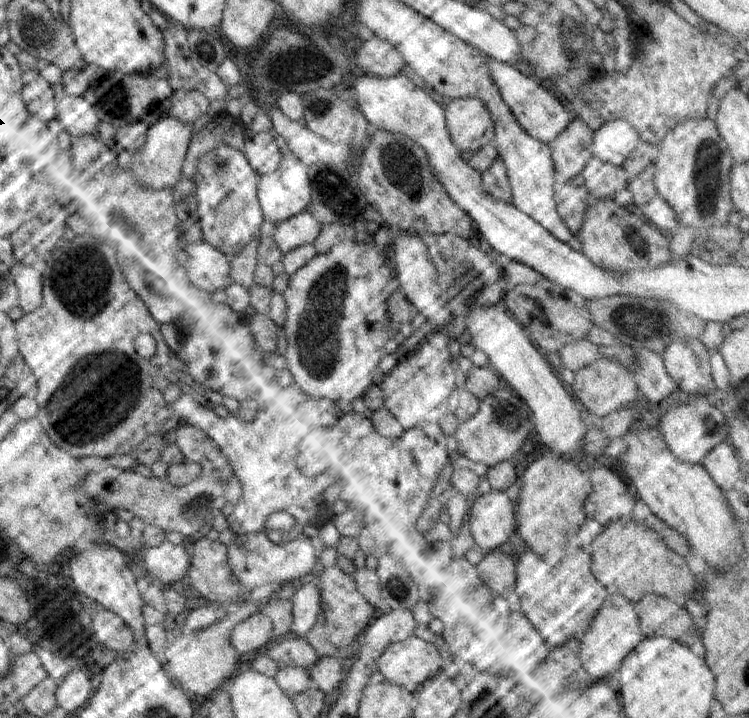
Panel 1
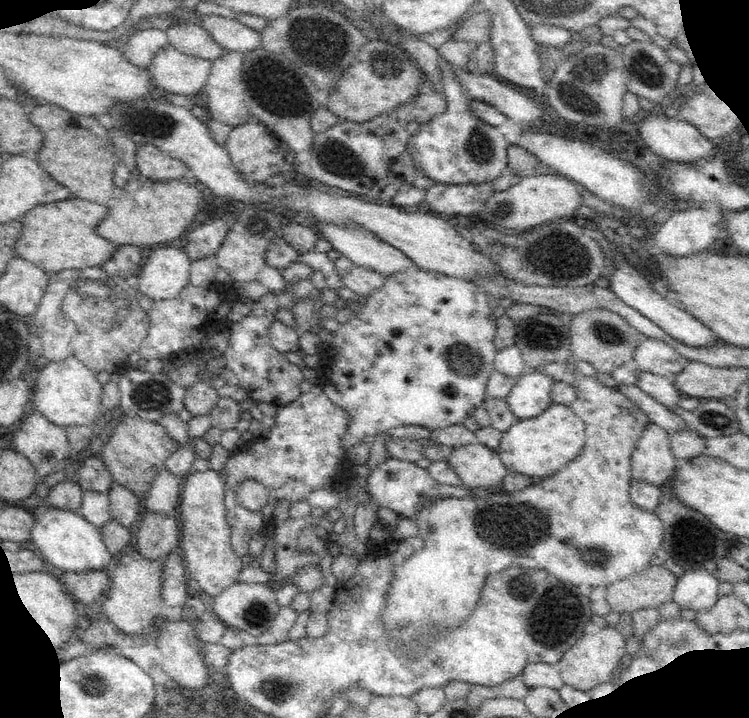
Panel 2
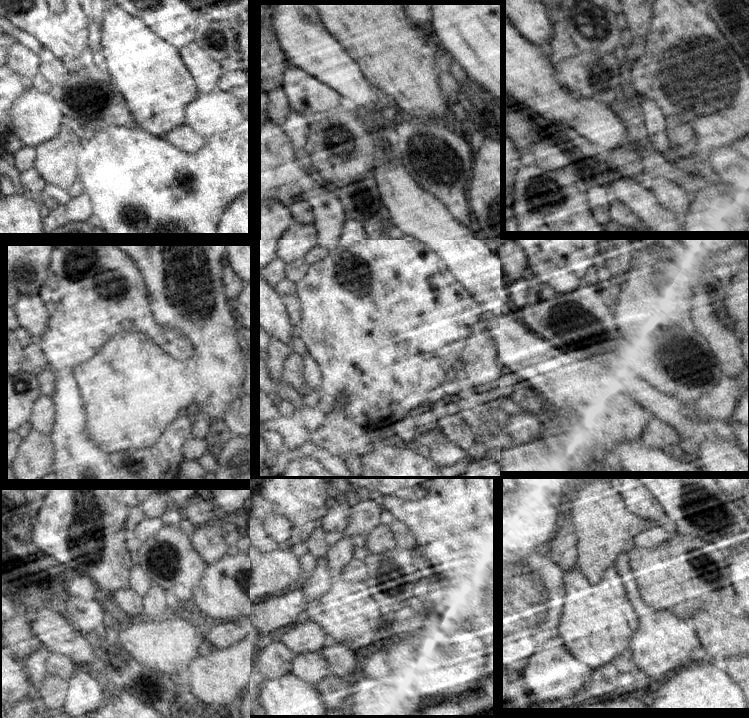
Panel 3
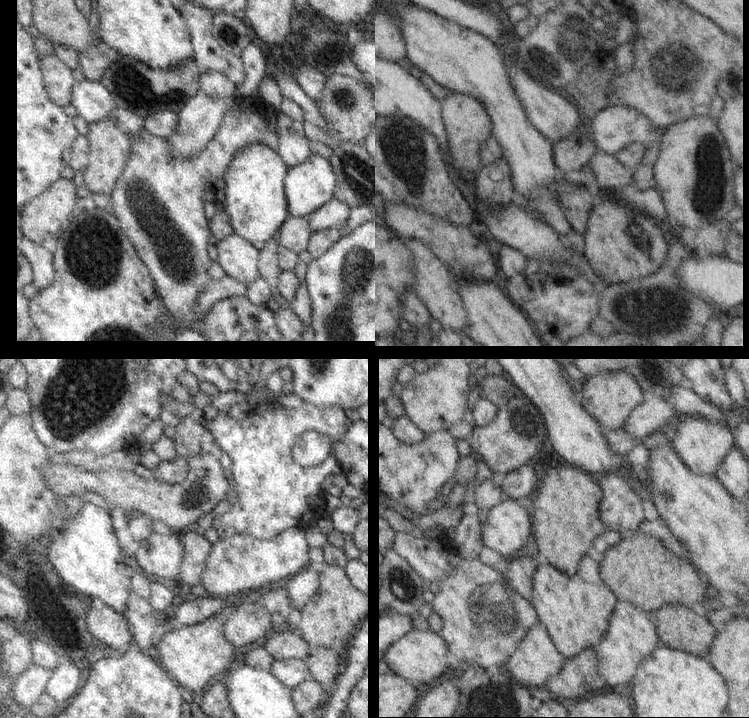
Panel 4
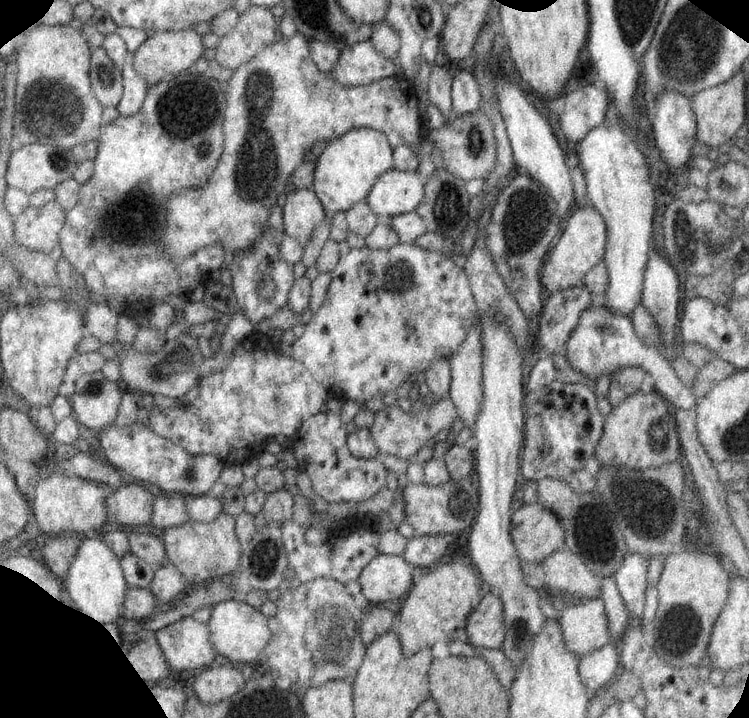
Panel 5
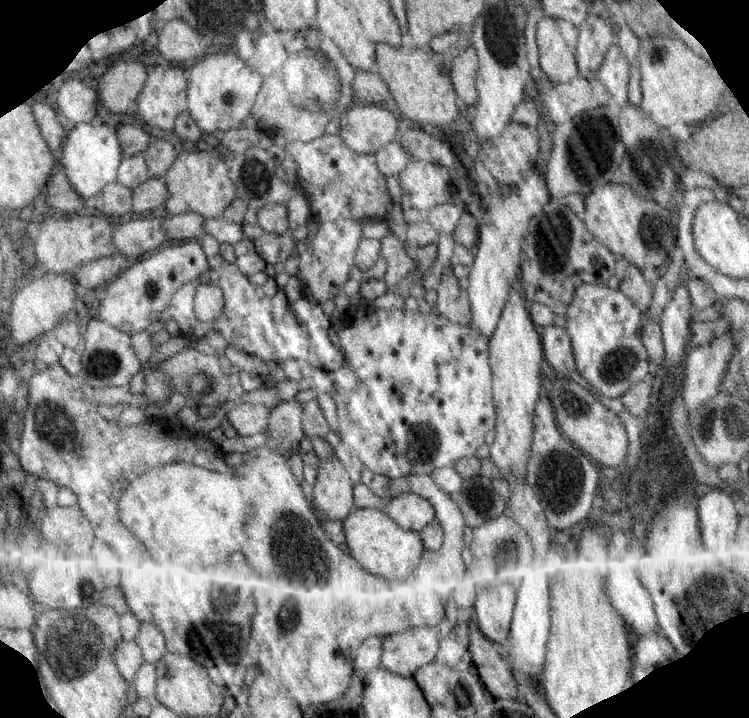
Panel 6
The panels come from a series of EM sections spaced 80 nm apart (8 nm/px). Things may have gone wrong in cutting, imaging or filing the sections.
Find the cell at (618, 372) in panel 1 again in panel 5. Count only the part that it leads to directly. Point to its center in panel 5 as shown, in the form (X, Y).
(535, 531)

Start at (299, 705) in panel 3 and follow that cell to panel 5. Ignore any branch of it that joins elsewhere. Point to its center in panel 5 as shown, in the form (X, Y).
(94, 583)

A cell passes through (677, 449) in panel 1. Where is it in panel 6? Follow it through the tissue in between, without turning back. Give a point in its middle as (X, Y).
(556, 39)

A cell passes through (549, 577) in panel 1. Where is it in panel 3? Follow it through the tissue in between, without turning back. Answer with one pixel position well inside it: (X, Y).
(597, 623)

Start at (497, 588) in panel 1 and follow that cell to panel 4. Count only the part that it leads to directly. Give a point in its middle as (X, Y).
(518, 576)

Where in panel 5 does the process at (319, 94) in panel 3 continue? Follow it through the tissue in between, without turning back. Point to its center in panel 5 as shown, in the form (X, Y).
(465, 93)

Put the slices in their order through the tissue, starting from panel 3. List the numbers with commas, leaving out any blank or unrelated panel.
3, 6, 2, 5, 4, 1

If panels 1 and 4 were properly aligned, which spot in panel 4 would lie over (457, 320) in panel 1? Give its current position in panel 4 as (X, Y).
(455, 311)

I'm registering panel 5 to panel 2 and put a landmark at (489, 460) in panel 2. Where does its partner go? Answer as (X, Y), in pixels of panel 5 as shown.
(316, 217)

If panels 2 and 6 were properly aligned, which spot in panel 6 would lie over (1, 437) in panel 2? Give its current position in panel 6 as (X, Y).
(150, 58)

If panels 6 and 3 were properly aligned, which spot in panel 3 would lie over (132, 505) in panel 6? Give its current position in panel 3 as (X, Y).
(94, 432)

